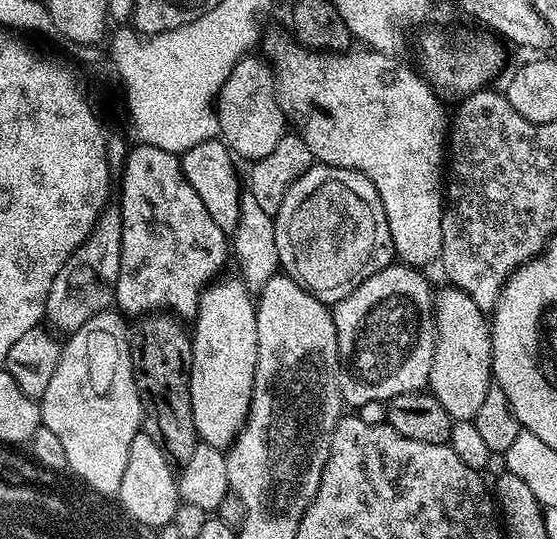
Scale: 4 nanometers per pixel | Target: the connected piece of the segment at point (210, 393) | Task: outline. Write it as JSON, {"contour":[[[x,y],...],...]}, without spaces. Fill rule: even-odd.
{"contour":[[[221,277],[219,280],[211,283],[205,289],[202,297],[200,297],[200,306],[196,309],[196,317],[194,319],[196,331],[193,329],[190,334],[192,340],[192,367],[188,375],[190,376],[190,404],[194,412],[194,428],[196,429],[199,441],[211,446],[227,448],[235,442],[237,434],[243,428],[245,420],[248,419],[248,409],[250,408],[252,389],[254,388],[254,368],[258,360],[258,324],[256,323],[256,304],[248,287],[240,281],[239,277],[223,278]]]}

